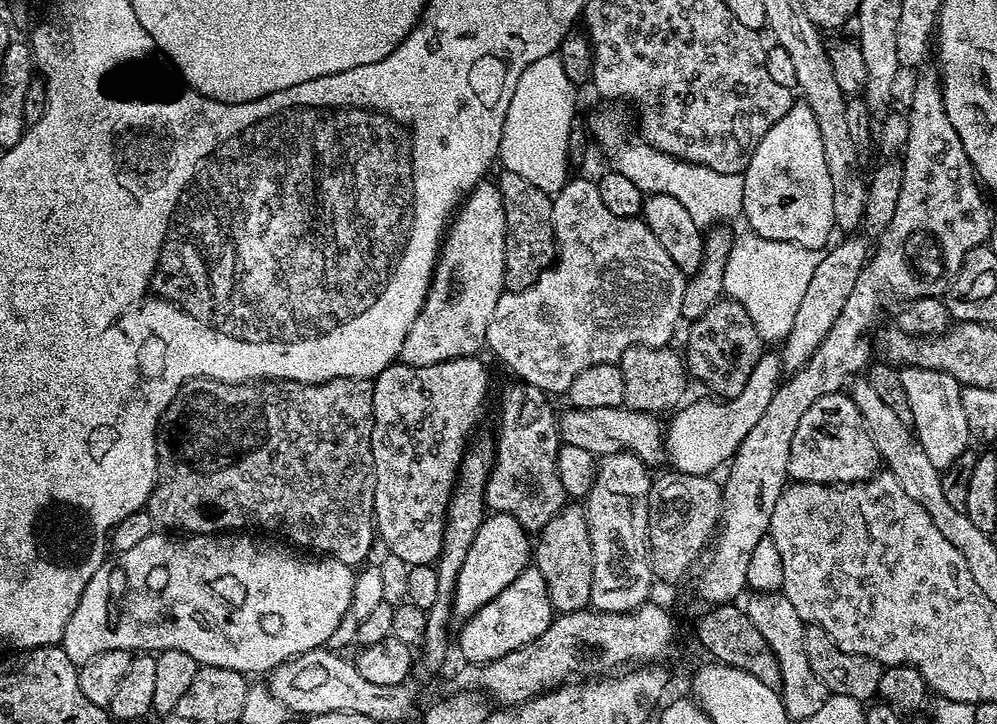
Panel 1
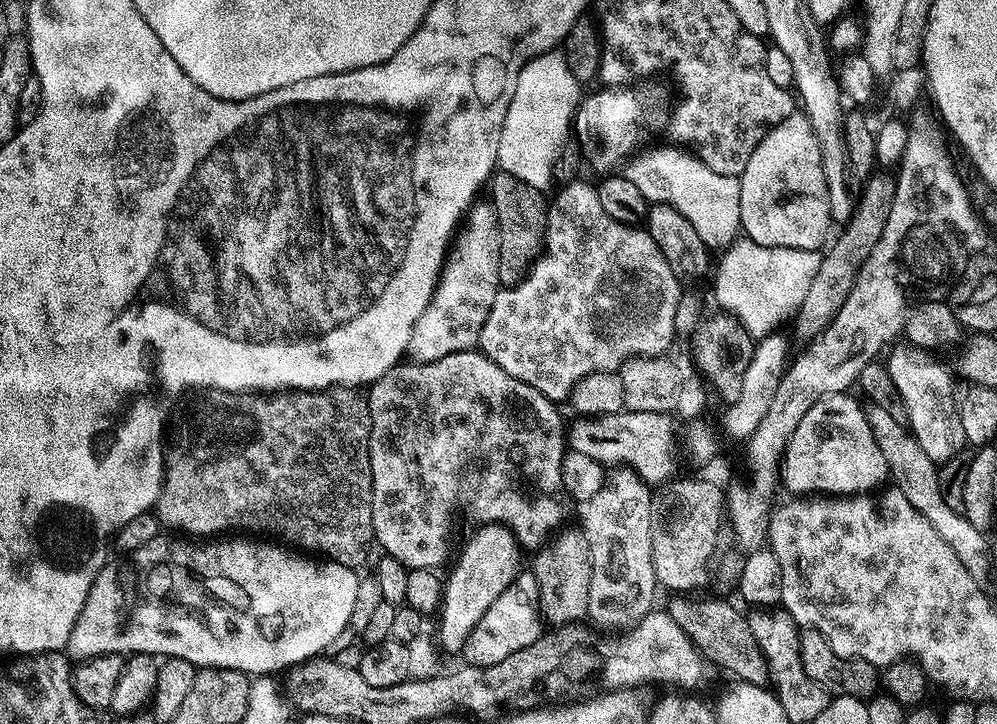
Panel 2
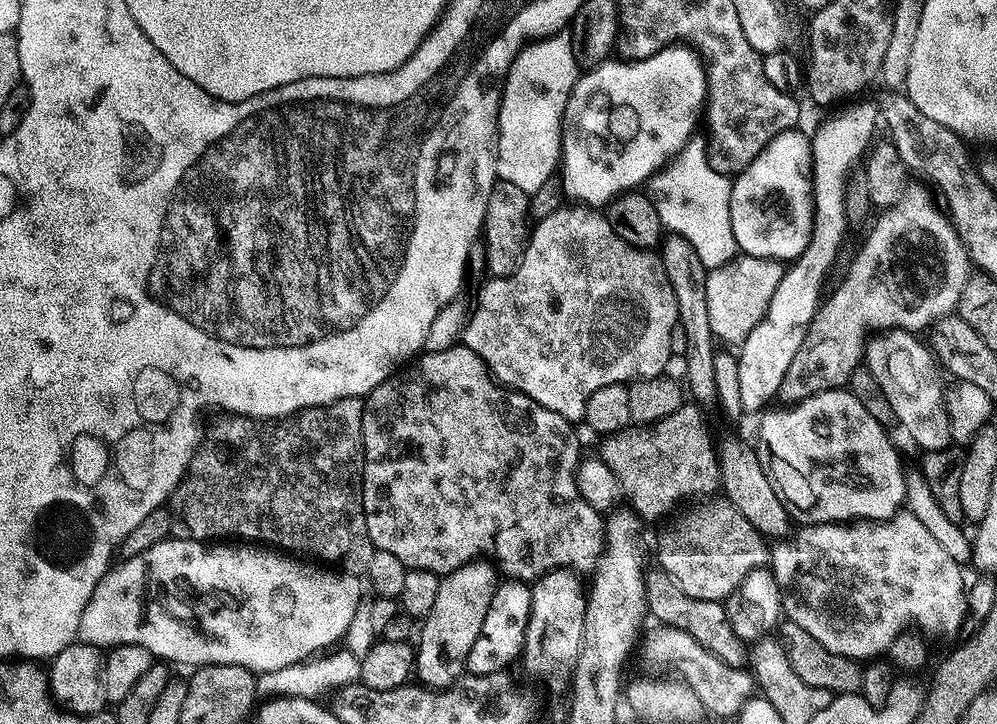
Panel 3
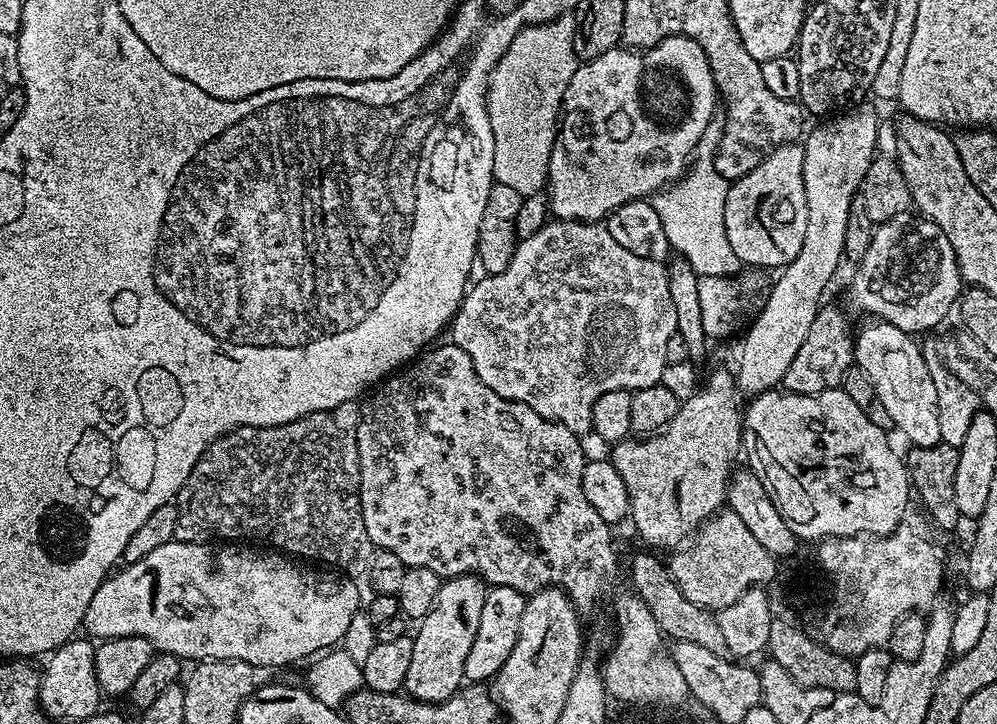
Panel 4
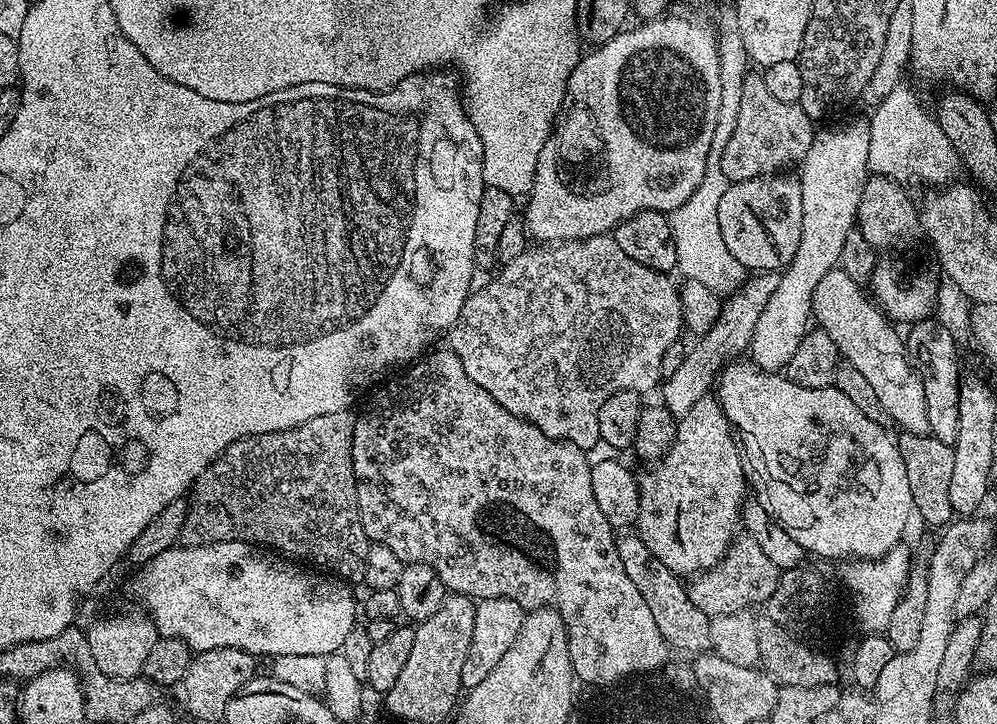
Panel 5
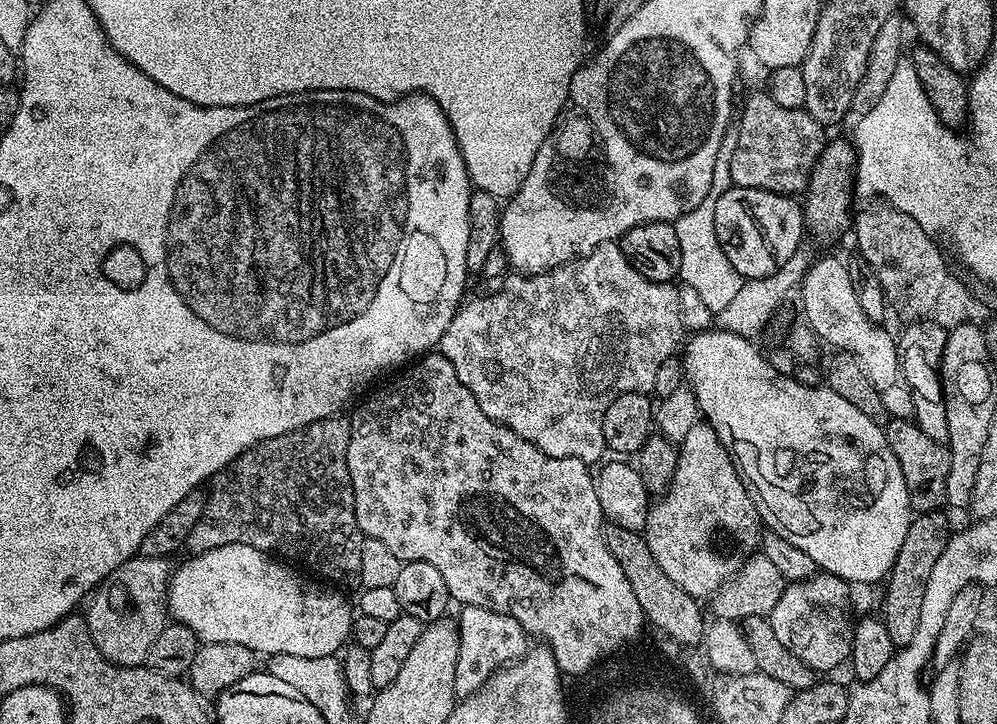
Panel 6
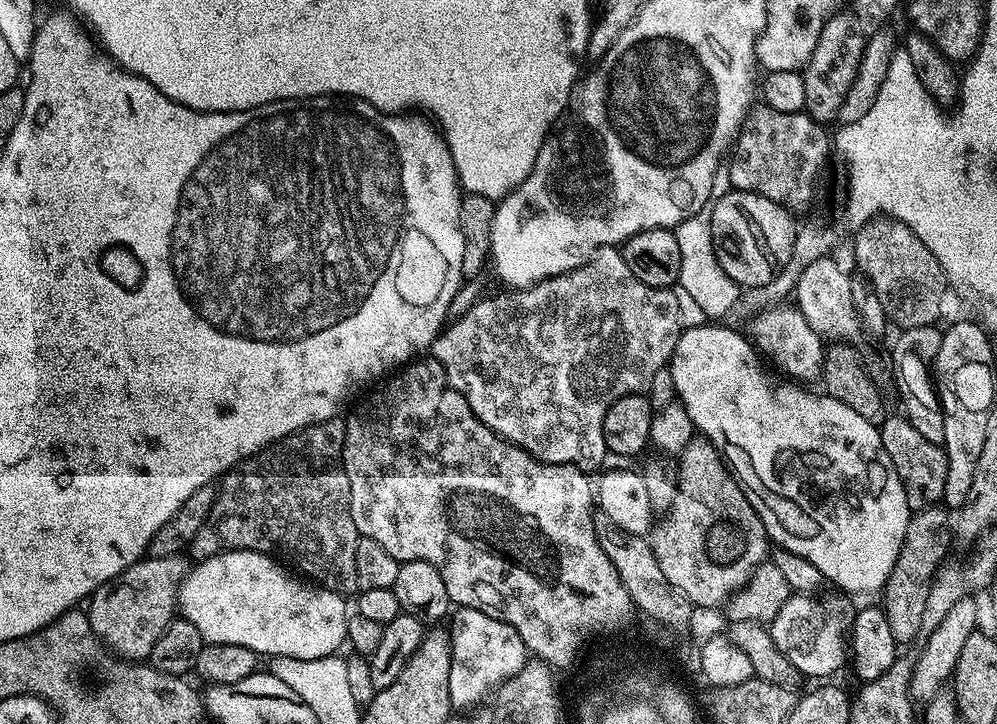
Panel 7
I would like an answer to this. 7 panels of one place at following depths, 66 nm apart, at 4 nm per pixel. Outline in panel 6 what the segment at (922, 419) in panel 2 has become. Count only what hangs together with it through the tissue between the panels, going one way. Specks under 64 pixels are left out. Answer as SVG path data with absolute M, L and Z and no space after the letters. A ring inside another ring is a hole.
M828 256L825 260L817 259L805 273L799 285L800 300L804 303L804 316L807 327L821 341L824 340L836 350L849 352L862 366L862 374L874 382L874 390L882 398L889 417L908 418L912 416L912 395L904 372L900 368L900 354L897 341L877 321L866 318L866 310L858 303L858 294L854 294L854 286L850 282L848 265L836 256Z

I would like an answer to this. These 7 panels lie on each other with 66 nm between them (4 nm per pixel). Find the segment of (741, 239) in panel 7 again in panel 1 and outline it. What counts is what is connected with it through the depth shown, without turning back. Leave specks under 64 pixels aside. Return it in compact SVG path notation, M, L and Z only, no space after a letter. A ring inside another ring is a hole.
M793 103L791 110L758 142L742 175L742 216L748 219L747 227L753 233L810 249L823 249L829 243L828 235L834 232L836 222L834 186L826 168L822 134L808 103Z

